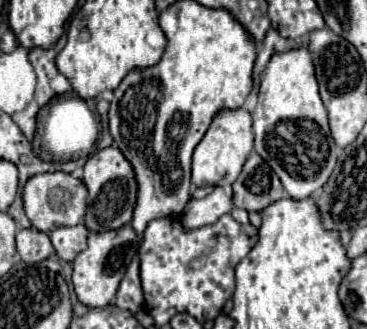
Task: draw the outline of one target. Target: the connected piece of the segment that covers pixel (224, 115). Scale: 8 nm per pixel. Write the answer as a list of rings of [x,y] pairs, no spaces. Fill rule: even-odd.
[[[241,107],[217,111],[207,133],[193,151],[193,179],[191,179],[193,185],[207,187],[207,185],[233,183],[239,177],[245,157],[249,157],[251,151],[253,151],[253,131],[249,111]]]

